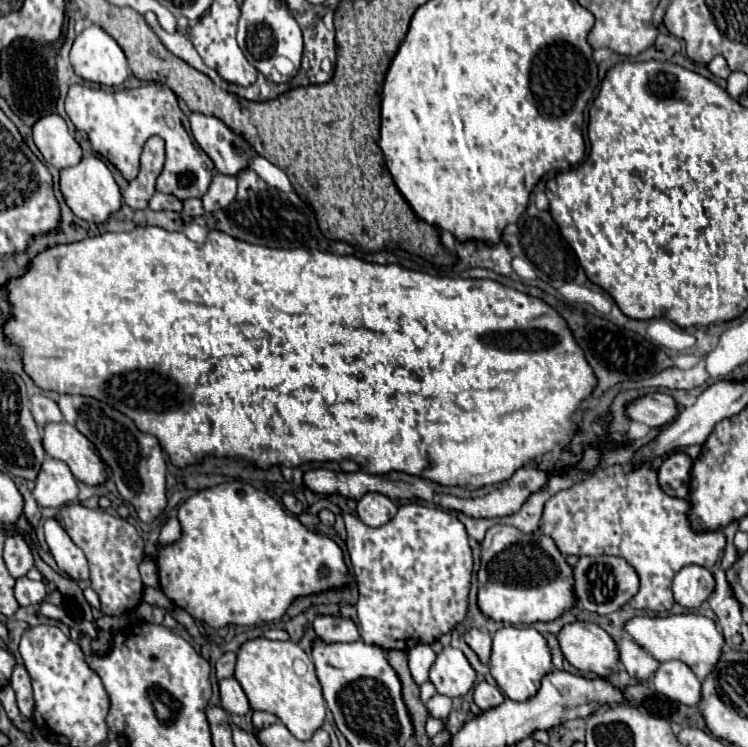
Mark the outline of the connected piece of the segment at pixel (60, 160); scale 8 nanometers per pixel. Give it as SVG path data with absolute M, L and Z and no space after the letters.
M47 115L33 125L33 141L45 161L57 169L77 165L83 159L83 149L69 133L67 123L59 115Z

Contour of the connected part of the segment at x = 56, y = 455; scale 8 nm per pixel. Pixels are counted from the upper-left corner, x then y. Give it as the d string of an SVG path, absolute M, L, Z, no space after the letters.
M65 421L43 427L43 449L53 459L65 461L71 473L87 485L105 483L109 477L93 443Z

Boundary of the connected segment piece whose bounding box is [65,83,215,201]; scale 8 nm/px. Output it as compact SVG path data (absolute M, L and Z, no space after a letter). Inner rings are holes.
M147 83L137 89L121 89L121 91L103 91L103 89L91 89L83 85L73 85L65 99L65 111L73 125L87 133L91 149L105 157L111 165L115 165L121 175L127 181L133 181L139 175L139 155L145 145L145 141L151 135L159 135L165 139L167 147L167 159L165 167L157 179L157 191L159 193L171 193L185 199L201 199L213 179L213 161L205 155L205 151L193 141L189 133L189 119L179 107L177 95L161 83ZM191 171L195 175L195 181L191 187L183 189L177 185L177 175Z

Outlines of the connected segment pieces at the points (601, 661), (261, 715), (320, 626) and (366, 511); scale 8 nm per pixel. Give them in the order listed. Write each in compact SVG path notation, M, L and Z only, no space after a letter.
M573 621L561 627L559 647L563 657L583 673L607 677L617 671L617 647L609 633L589 621Z
M253 711L253 725L255 725L255 729L263 729L263 727L269 727L273 723L277 723L275 715L265 713L265 711Z
M315 615L313 619L315 633L327 643L351 643L359 639L359 629L349 617L333 617L333 615Z
M367 493L357 503L357 515L369 527L381 527L389 523L389 519L393 519L395 513L397 513L395 501L381 493Z

